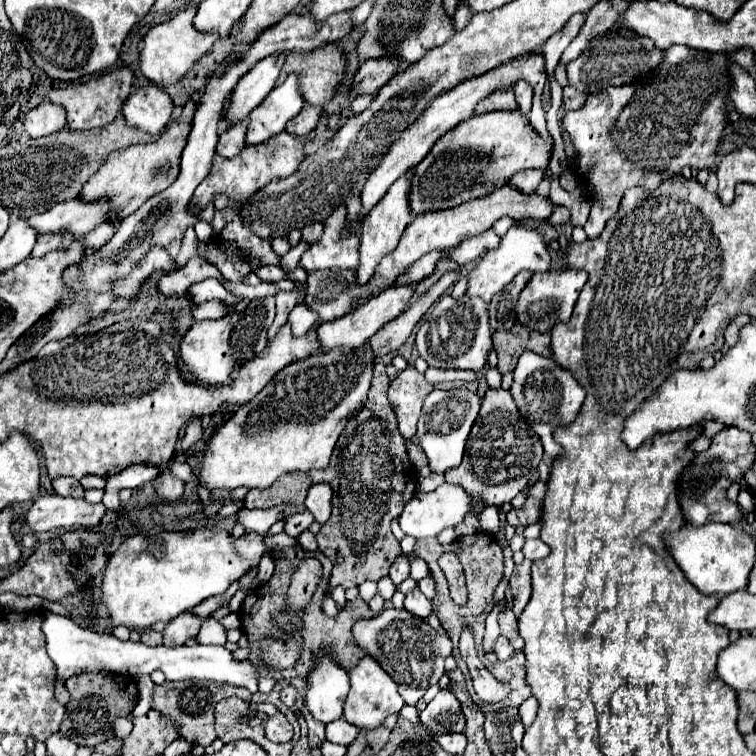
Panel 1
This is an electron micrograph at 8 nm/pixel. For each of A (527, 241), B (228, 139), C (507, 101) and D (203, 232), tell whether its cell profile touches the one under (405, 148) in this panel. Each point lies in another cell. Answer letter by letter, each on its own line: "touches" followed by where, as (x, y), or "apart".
A: apart
B: apart
C: touches (489, 95)
D: apart

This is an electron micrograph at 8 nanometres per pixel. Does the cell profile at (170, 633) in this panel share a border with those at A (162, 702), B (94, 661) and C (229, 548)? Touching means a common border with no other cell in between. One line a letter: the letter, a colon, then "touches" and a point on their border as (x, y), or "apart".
A: apart
B: touches (172, 646)
C: touches (178, 615)

